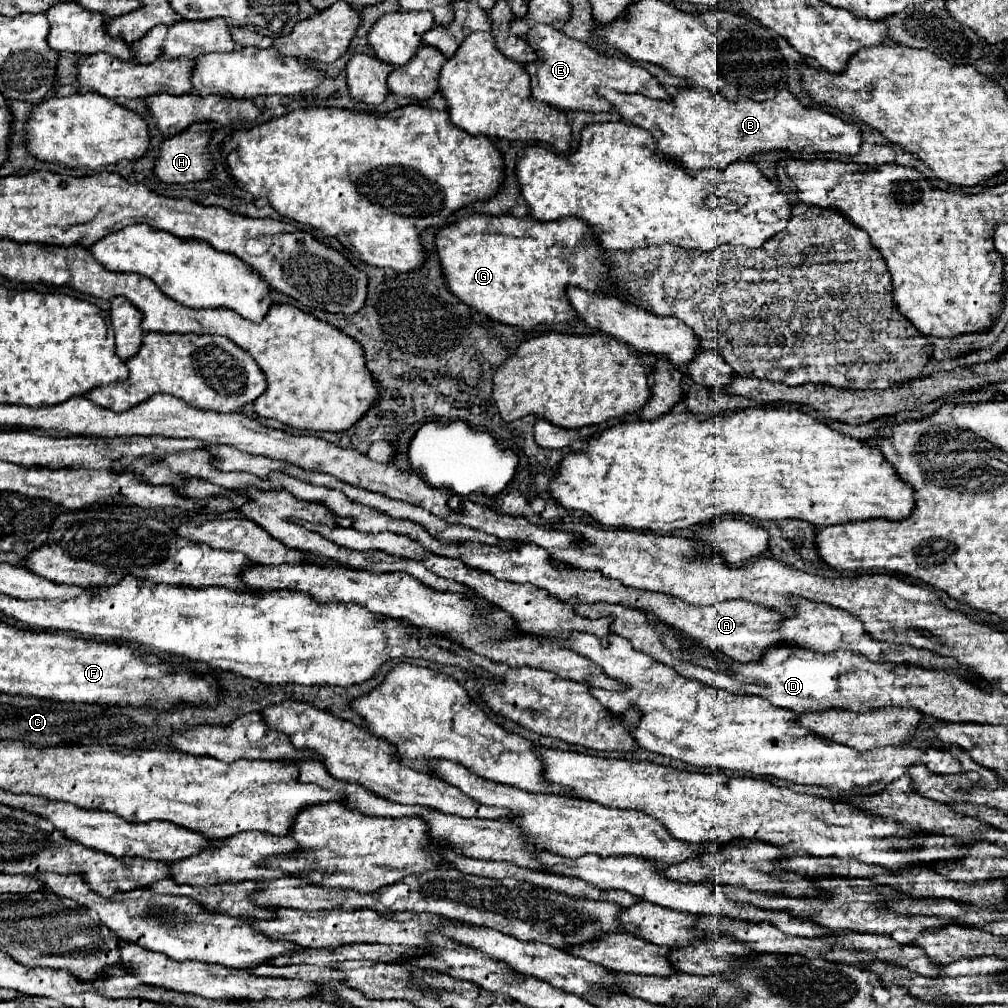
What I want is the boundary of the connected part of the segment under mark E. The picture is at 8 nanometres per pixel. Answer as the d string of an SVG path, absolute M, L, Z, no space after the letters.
M553 25L533 27L533 31L527 37L527 43L539 55L537 67L535 67L535 63L525 65L525 69L529 71L529 75L533 79L533 83L531 83L533 99L553 105L561 111L567 111L567 109L593 111L593 113L611 111L613 109L611 103L597 93L597 89L601 89L601 87L615 89L619 93L643 93L645 97L651 97L651 99L663 99L663 101L671 99L667 89L647 69L643 69L631 61L623 61L619 57L597 53L587 43L567 37L565 33L557 31Z

